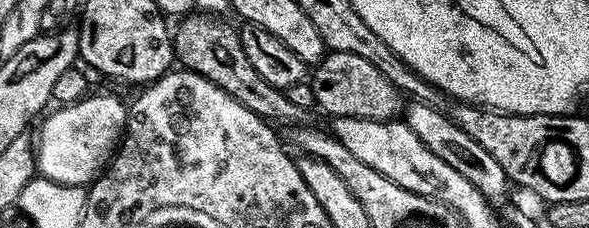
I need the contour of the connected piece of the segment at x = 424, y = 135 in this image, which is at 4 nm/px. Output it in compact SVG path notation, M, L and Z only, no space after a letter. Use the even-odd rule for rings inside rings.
M412 100L407 104L403 111L403 120L433 155L444 160L449 167L464 175L465 179L469 179L484 193L512 189L512 182L508 180L501 165L493 159L493 155L489 154L485 147L481 147L463 128L452 121L448 114L442 114L440 108L427 105L423 101ZM407 104L409 104L408 107Z

